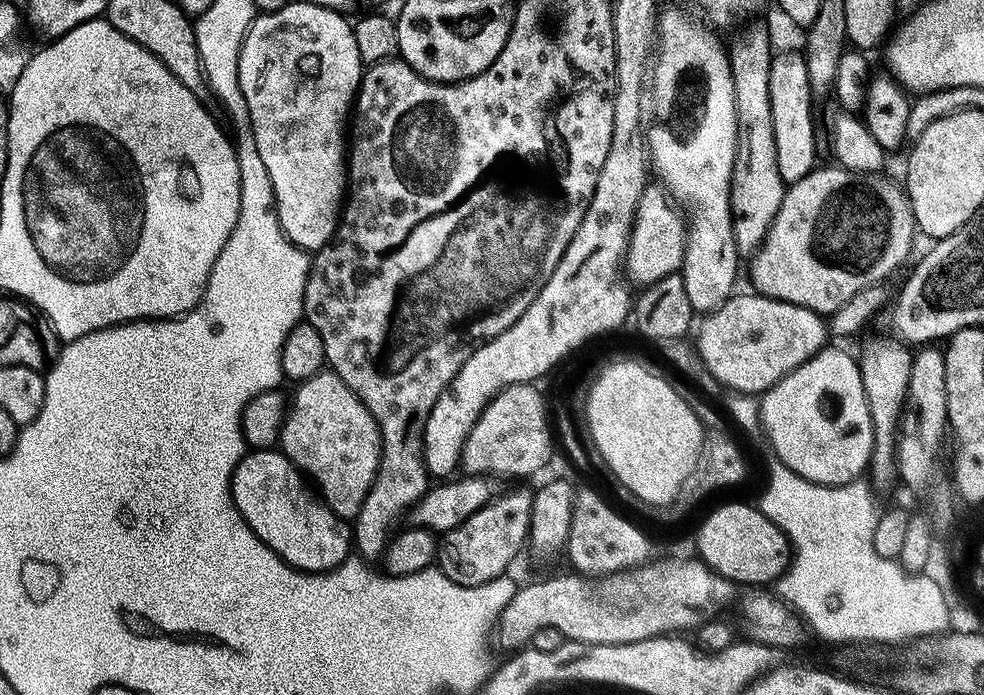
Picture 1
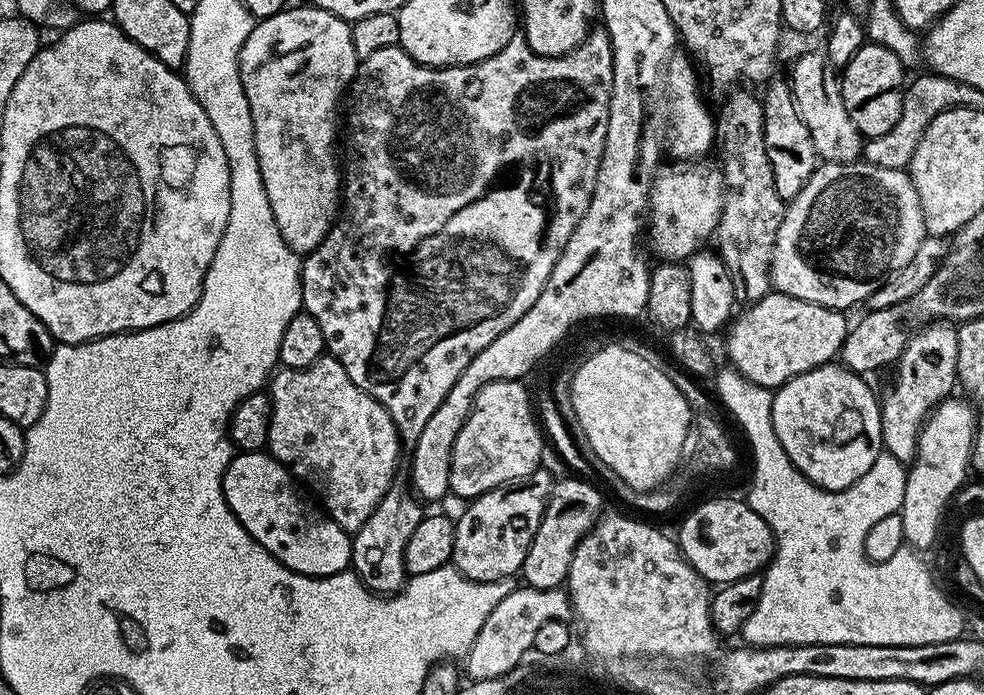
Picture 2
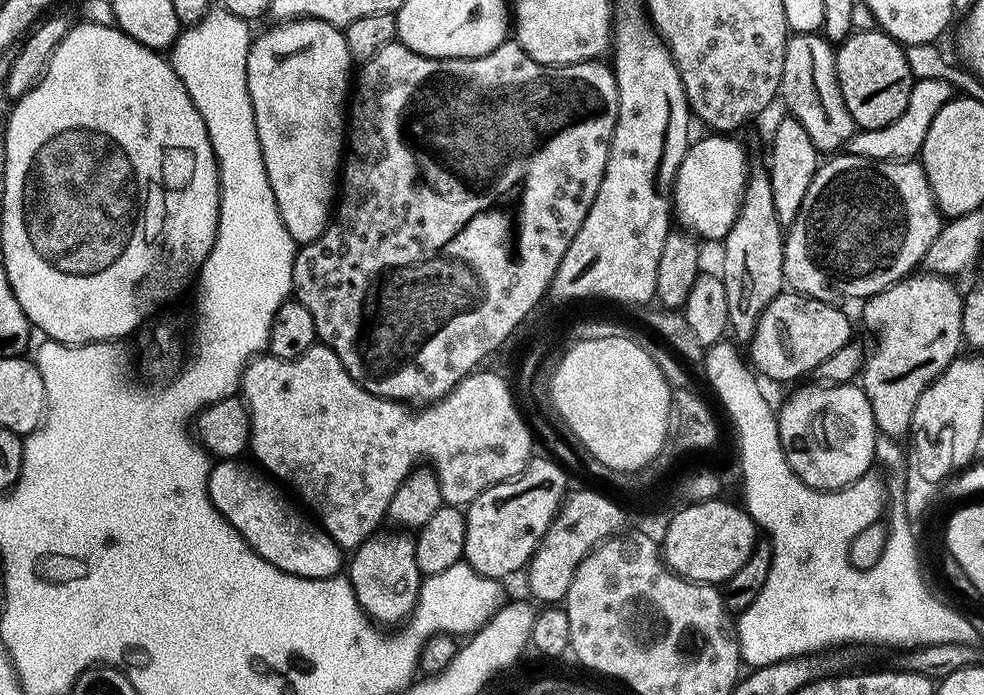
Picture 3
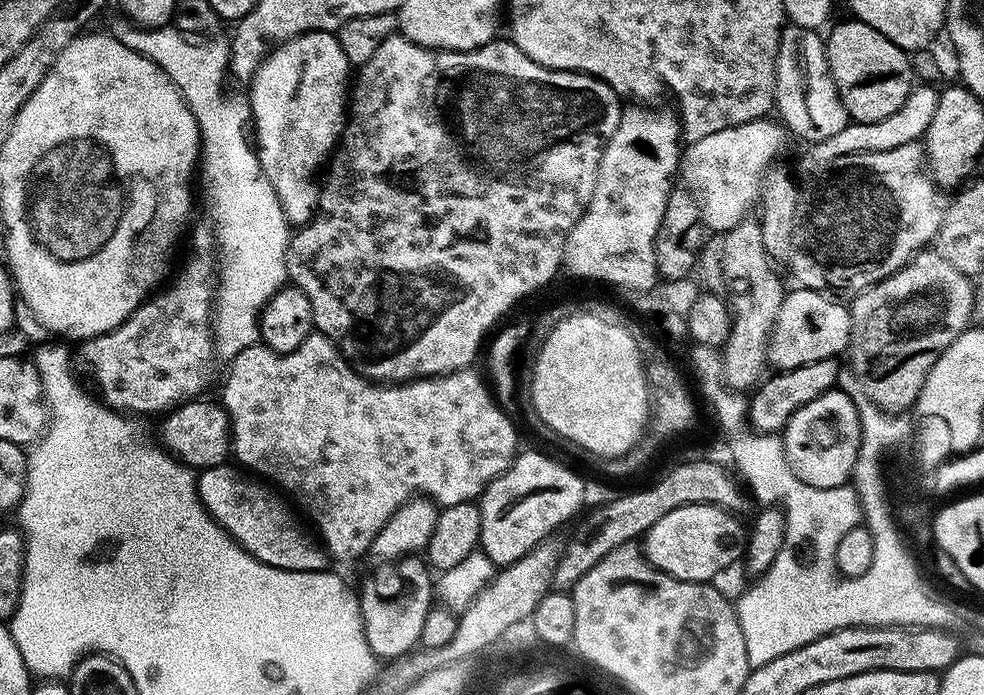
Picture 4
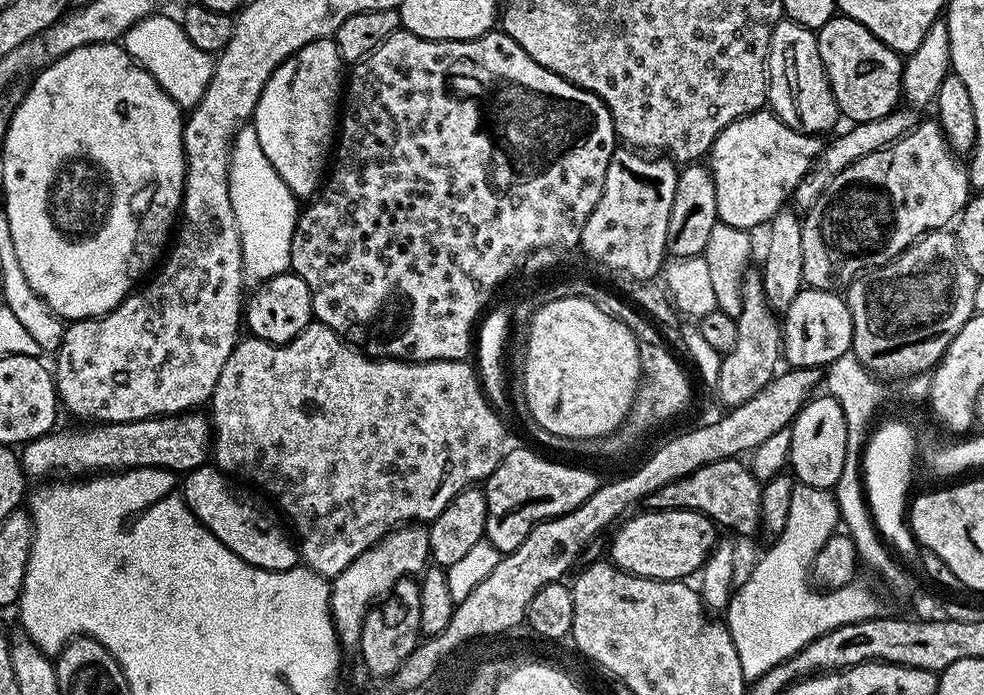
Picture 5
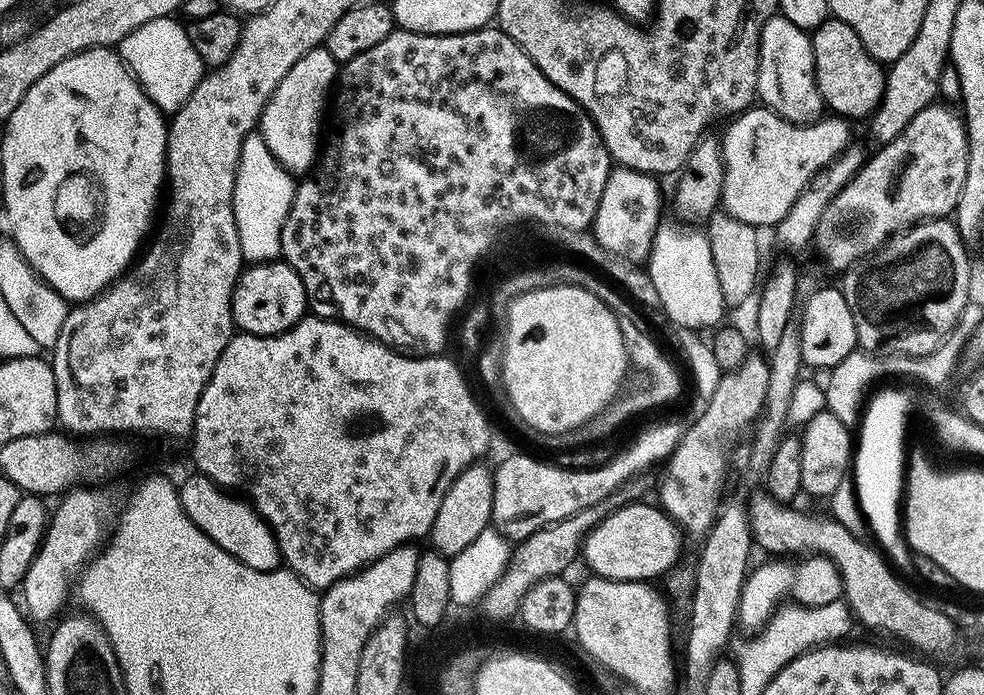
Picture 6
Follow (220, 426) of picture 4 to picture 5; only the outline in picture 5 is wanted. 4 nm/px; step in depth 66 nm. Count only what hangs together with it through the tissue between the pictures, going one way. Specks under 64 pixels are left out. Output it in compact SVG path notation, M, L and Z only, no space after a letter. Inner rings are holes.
M193 410L191 412L181 412L178 416L152 416L148 420L131 420L125 424L102 424L99 422L93 423L91 426L84 426L81 432L60 432L61 430L53 430L46 436L39 436L38 439L32 440L29 444L23 445L22 451L19 453L20 465L24 468L25 473L29 477L32 476L44 476L40 478L48 478L51 472L73 472L73 477L80 478L85 474L111 474L114 472L123 472L130 468L166 468L173 474L187 474L195 470L195 468L201 468L202 465L209 463L210 449L214 444L214 428L210 423L207 415L203 416L203 411Z

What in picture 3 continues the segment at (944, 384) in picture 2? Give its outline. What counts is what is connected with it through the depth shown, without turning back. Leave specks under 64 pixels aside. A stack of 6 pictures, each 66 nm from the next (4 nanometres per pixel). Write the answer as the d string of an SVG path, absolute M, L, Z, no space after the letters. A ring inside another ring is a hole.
M921 271L920 276L909 274L903 280L892 284L876 296L863 301L864 328L876 339L872 352L867 353L862 365L862 387L874 410L874 422L885 437L900 438L912 426L914 410L927 388L951 366L962 348L962 314L964 301L962 292L955 288L947 276L938 276L931 272Z

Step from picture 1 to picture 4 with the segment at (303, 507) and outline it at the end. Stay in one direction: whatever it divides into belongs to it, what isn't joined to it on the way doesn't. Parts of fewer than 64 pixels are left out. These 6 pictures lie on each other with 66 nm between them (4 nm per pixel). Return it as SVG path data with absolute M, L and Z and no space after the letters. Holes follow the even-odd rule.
M228 462L203 469L196 482L196 493L204 503L205 510L231 534L241 548L263 564L287 572L321 571L325 567L325 549L300 529L291 510L279 500L281 497L267 483L243 474L248 475Z

